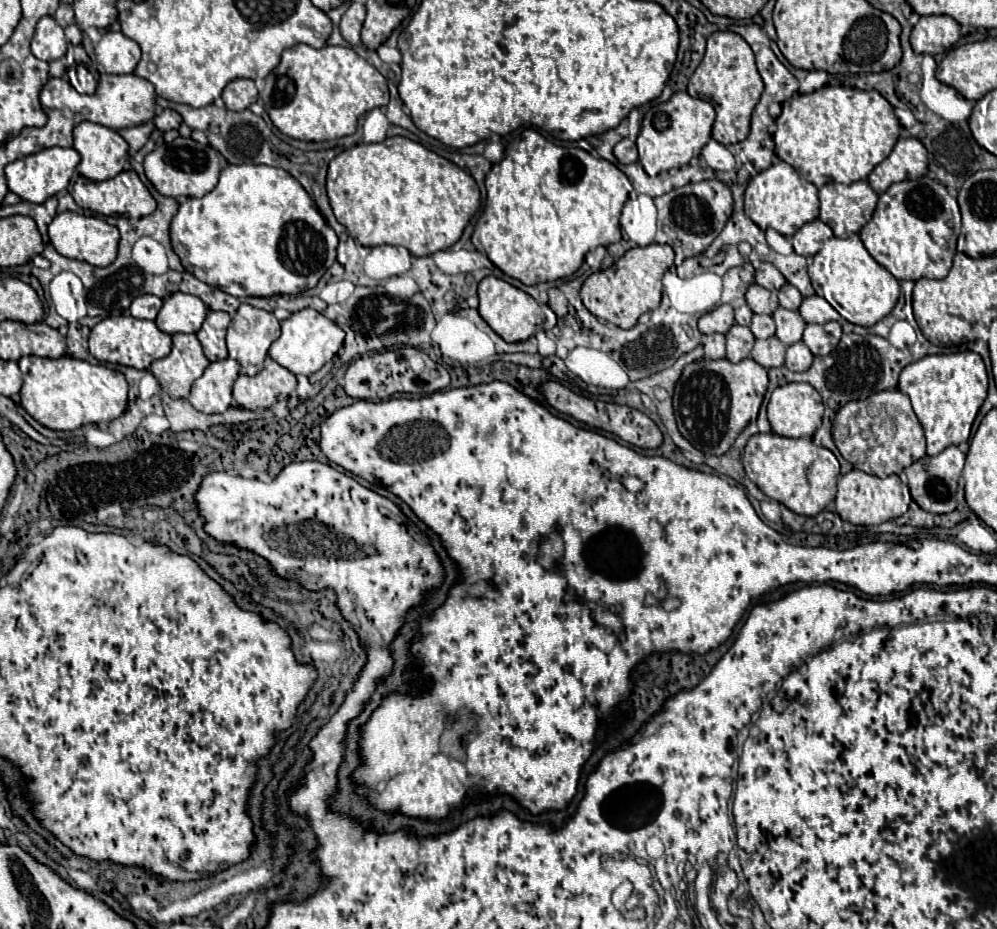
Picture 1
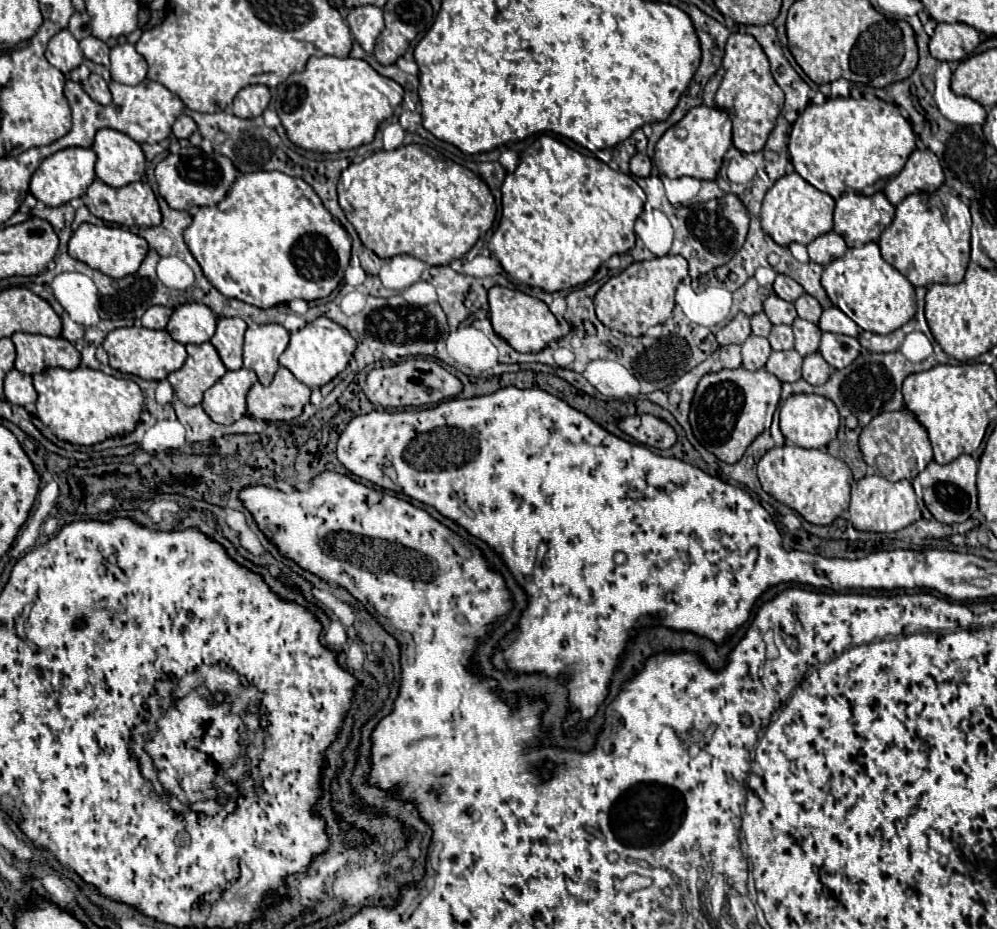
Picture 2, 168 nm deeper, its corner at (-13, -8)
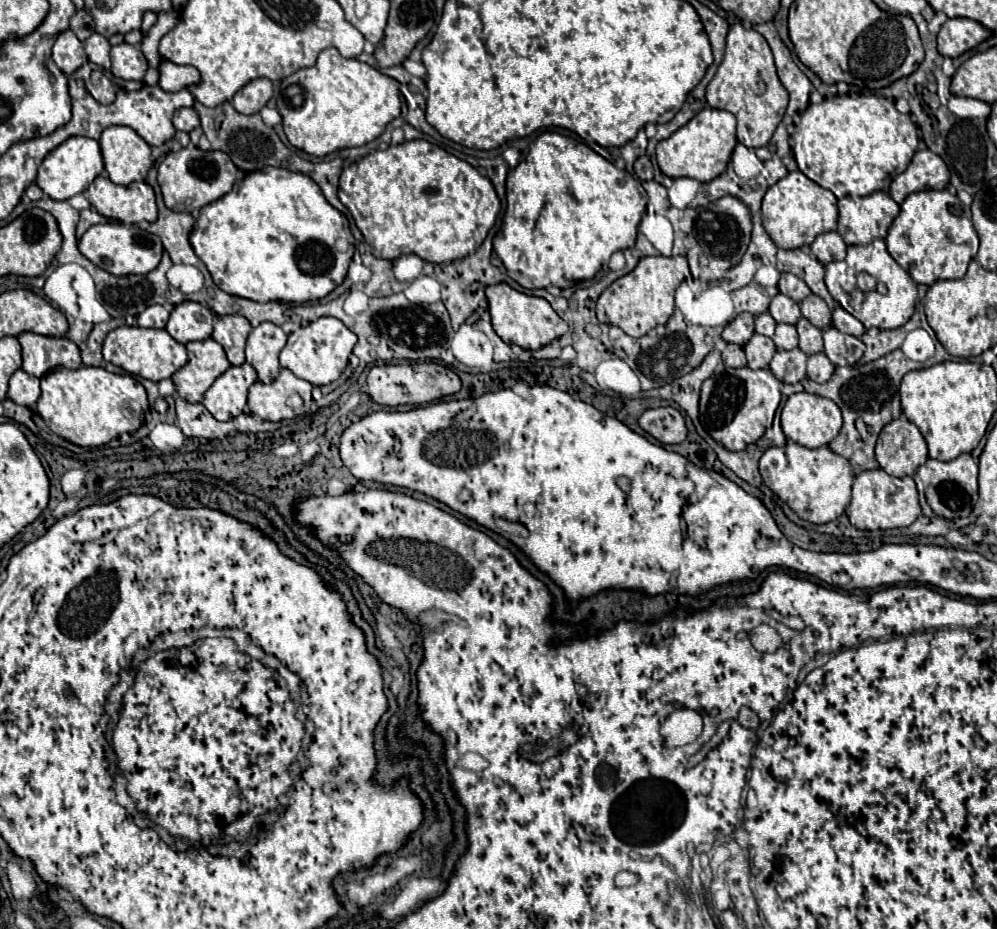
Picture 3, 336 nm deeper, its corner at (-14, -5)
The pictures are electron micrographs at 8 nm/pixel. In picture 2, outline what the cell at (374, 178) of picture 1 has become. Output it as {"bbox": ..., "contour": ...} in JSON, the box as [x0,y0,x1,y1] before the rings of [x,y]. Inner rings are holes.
{"bbox":[337,144,497,266],"contour":[[[409,144],[391,152],[379,150],[363,162],[351,164],[341,172],[337,194],[347,220],[355,226],[365,248],[373,250],[379,258],[411,254],[431,266],[463,258],[479,240],[481,232],[491,228],[497,214],[493,194],[479,176],[465,166],[445,160],[437,150],[423,144]]]}

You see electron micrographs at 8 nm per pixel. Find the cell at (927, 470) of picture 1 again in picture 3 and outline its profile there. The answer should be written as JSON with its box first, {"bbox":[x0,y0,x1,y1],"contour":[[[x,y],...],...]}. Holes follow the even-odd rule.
{"bbox":[913,453,978,519],"contour":[[[962,453],[960,457],[946,461],[946,463],[936,461],[936,459],[928,459],[913,476],[923,515],[944,517],[944,519],[968,517],[974,507],[974,495],[978,501],[976,477],[978,477],[978,465],[970,453]]]}

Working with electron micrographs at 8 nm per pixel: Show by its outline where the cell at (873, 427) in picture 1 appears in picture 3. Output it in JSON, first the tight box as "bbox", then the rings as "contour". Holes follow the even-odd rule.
{"bbox":[876,417,928,477],"contour":[[[900,417],[884,427],[876,443],[876,459],[892,477],[914,475],[928,459],[928,447],[914,423]]]}

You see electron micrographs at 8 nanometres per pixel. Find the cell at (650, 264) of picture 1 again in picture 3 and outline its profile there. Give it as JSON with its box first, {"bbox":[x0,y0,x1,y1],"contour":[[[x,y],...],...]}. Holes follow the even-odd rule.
{"bbox":[596,257,690,337],"contour":[[[642,257],[636,265],[636,269],[628,275],[624,275],[622,279],[616,279],[602,295],[600,299],[596,301],[596,315],[598,319],[604,323],[604,315],[608,319],[610,325],[616,325],[620,327],[626,335],[630,337],[642,337],[646,335],[650,329],[658,327],[658,325],[664,325],[672,311],[674,311],[674,291],[676,287],[686,279],[686,275],[690,275],[690,269],[688,269],[688,261],[686,257]]]}

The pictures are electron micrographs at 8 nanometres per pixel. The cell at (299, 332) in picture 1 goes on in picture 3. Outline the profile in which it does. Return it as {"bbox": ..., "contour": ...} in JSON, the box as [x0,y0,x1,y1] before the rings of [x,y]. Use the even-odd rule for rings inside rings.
{"bbox":[280,317,356,385],"contour":[[[322,317],[290,333],[286,347],[280,353],[280,365],[290,369],[296,377],[310,381],[312,385],[326,385],[342,375],[356,341],[356,335],[340,319]]]}

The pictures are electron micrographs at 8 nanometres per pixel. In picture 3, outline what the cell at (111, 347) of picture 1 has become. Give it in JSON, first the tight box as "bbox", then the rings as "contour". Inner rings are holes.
{"bbox":[104,327,188,381],"contour":[[[118,327],[108,333],[104,341],[104,359],[122,367],[124,371],[150,381],[170,379],[180,367],[188,363],[186,347],[174,341],[164,329],[144,329],[144,327]]]}

